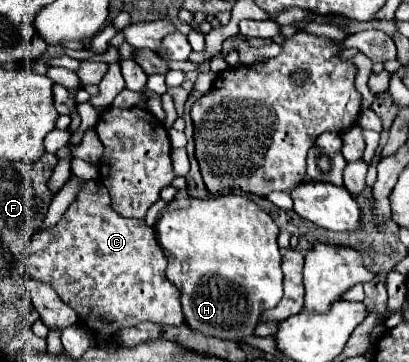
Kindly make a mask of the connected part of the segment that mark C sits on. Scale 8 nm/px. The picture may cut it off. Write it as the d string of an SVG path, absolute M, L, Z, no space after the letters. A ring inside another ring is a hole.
M101 181L83 183L75 201L63 213L61 221L51 229L37 233L31 239L29 249L29 275L37 281L49 283L91 329L113 335L123 327L131 327L133 321L153 321L159 325L181 325L185 321L179 301L179 289L165 277L167 259L157 243L155 231L147 227L145 221L117 215L111 209L107 187Z

